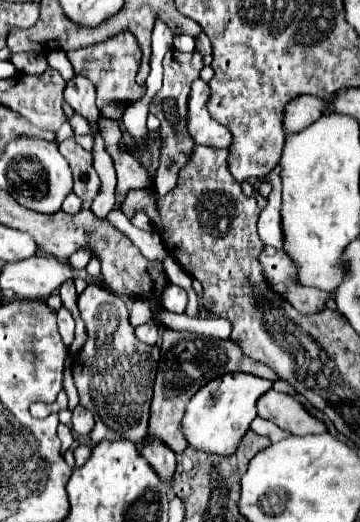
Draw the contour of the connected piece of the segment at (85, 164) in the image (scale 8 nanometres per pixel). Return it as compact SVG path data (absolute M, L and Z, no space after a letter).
M74 139L62 141L60 153L70 163L70 169L74 175L74 193L82 201L86 201L86 199L92 201L100 191L100 179L98 179L94 165L92 165L92 153L84 151Z

